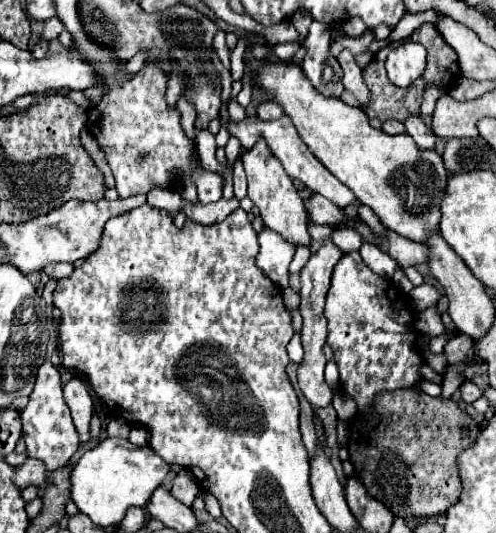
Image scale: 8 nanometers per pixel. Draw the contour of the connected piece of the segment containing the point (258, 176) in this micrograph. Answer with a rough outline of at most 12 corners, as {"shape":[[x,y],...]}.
{"shape":[[264,138],[242,154],[264,226],[310,242],[304,200]]}

